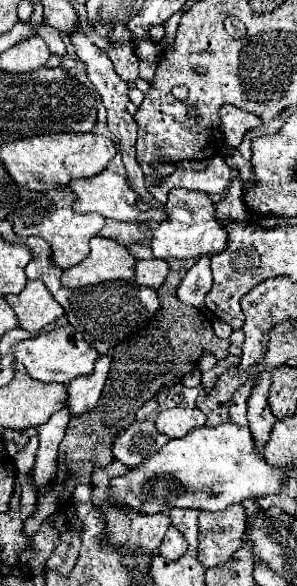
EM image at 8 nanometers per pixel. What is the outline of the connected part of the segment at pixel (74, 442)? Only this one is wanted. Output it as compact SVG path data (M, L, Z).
M168 260L170 274L156 290L160 298L158 314L140 334L136 334L132 340L120 342L114 348L108 380L96 408L70 420L66 436L58 448L58 474L50 482L50 488L60 496L58 510L66 510L66 502L72 502L72 494L78 484L90 484L90 474L96 466L108 466L112 460L110 444L114 432L120 432L132 424L136 410L148 402L160 390L160 386L178 384L184 374L196 368L204 350L214 352L218 358L228 356L230 340L220 340L212 332L212 322L206 318L206 314L180 302L176 296L176 290L192 264L194 260Z

